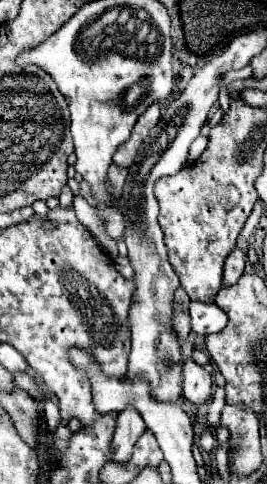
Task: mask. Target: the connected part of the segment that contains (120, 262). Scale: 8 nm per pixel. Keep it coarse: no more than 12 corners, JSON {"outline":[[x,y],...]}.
{"outline":[[118,256],[114,260],[117,271],[132,280],[134,270],[127,257]]}

